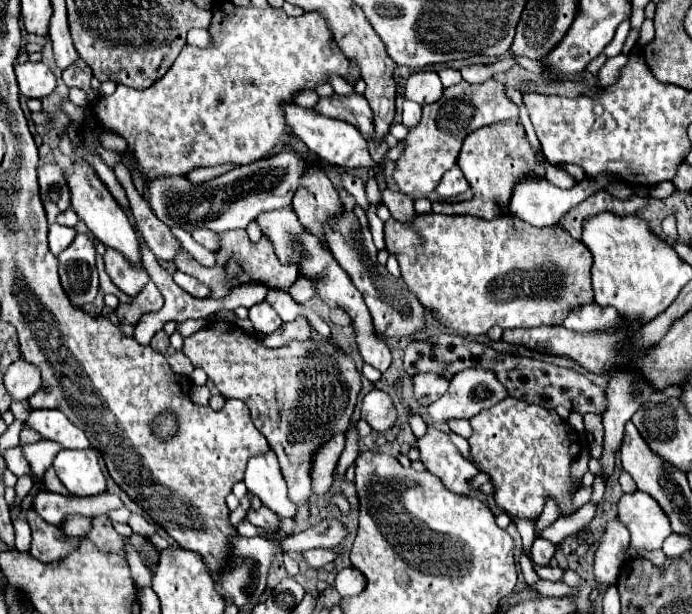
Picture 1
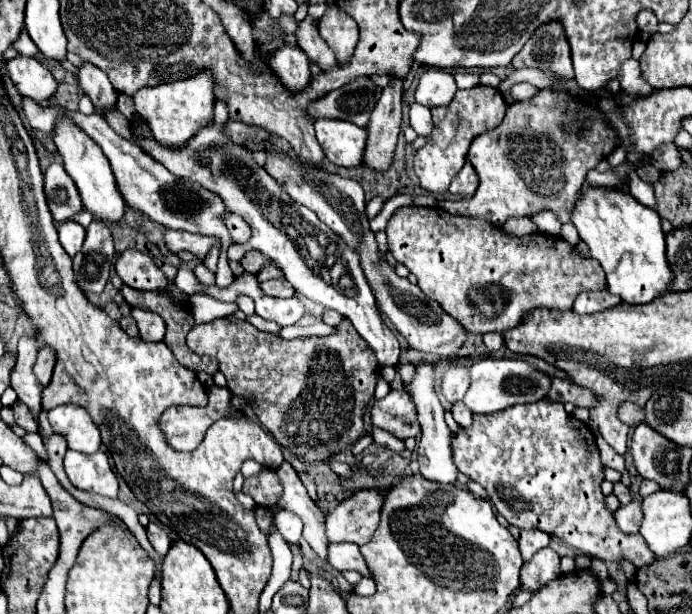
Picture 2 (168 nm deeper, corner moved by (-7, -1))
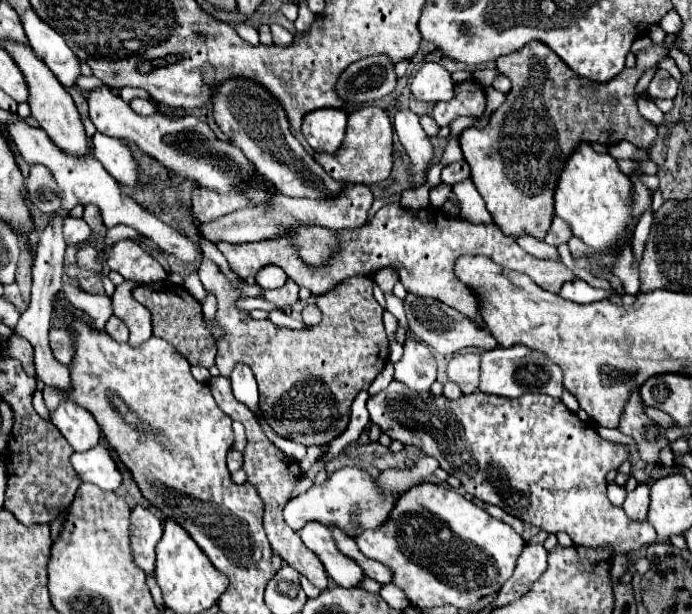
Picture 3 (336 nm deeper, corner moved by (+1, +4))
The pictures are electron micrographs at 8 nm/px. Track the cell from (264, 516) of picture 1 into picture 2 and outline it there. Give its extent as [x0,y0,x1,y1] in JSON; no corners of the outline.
[274,510,302,544]

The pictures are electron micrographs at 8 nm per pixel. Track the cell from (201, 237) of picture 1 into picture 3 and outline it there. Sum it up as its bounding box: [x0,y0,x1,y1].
[198,257,390,447]

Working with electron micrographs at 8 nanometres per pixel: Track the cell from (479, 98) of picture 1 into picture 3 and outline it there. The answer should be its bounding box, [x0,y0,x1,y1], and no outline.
[434,81,486,127]

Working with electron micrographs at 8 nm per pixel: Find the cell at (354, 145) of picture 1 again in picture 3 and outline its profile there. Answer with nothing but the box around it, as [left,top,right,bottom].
[302,109,346,153]

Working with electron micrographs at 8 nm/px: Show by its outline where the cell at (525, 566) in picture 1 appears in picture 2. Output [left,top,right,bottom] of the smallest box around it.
[508,526,550,562]

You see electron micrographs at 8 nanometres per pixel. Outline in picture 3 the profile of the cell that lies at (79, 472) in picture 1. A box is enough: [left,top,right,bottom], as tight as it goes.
[72,443,122,491]

